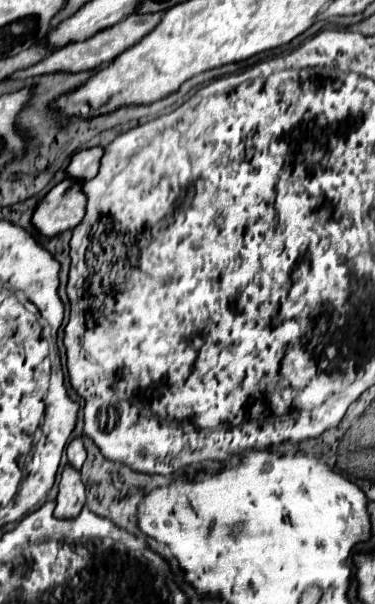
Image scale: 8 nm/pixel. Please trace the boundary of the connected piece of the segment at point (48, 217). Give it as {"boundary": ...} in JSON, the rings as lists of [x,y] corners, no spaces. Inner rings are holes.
{"boundary":[[[65,178],[51,188],[43,200],[35,206],[33,226],[45,238],[59,236],[65,230],[73,230],[85,216],[85,194],[77,180]]]}

